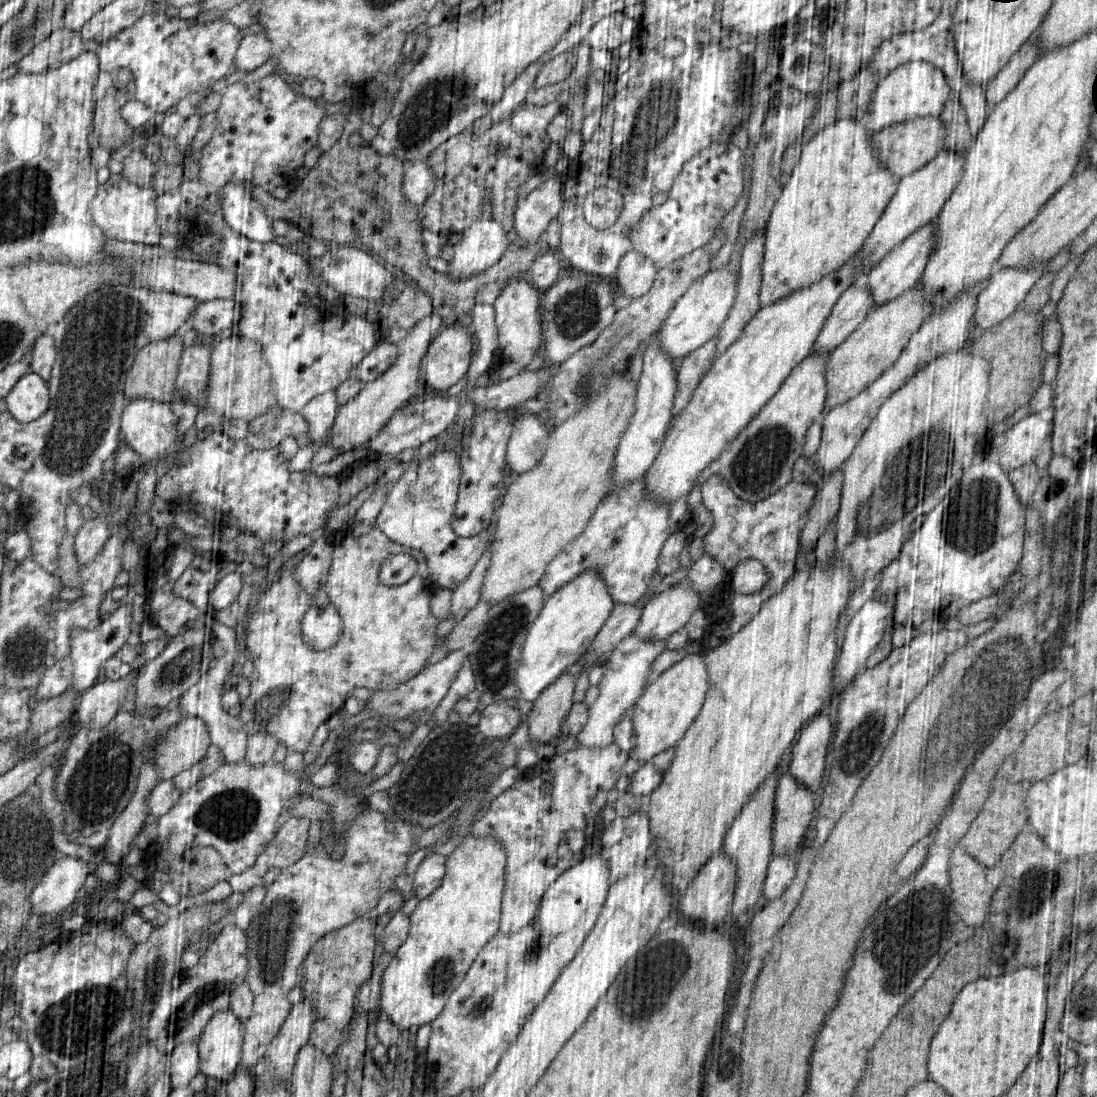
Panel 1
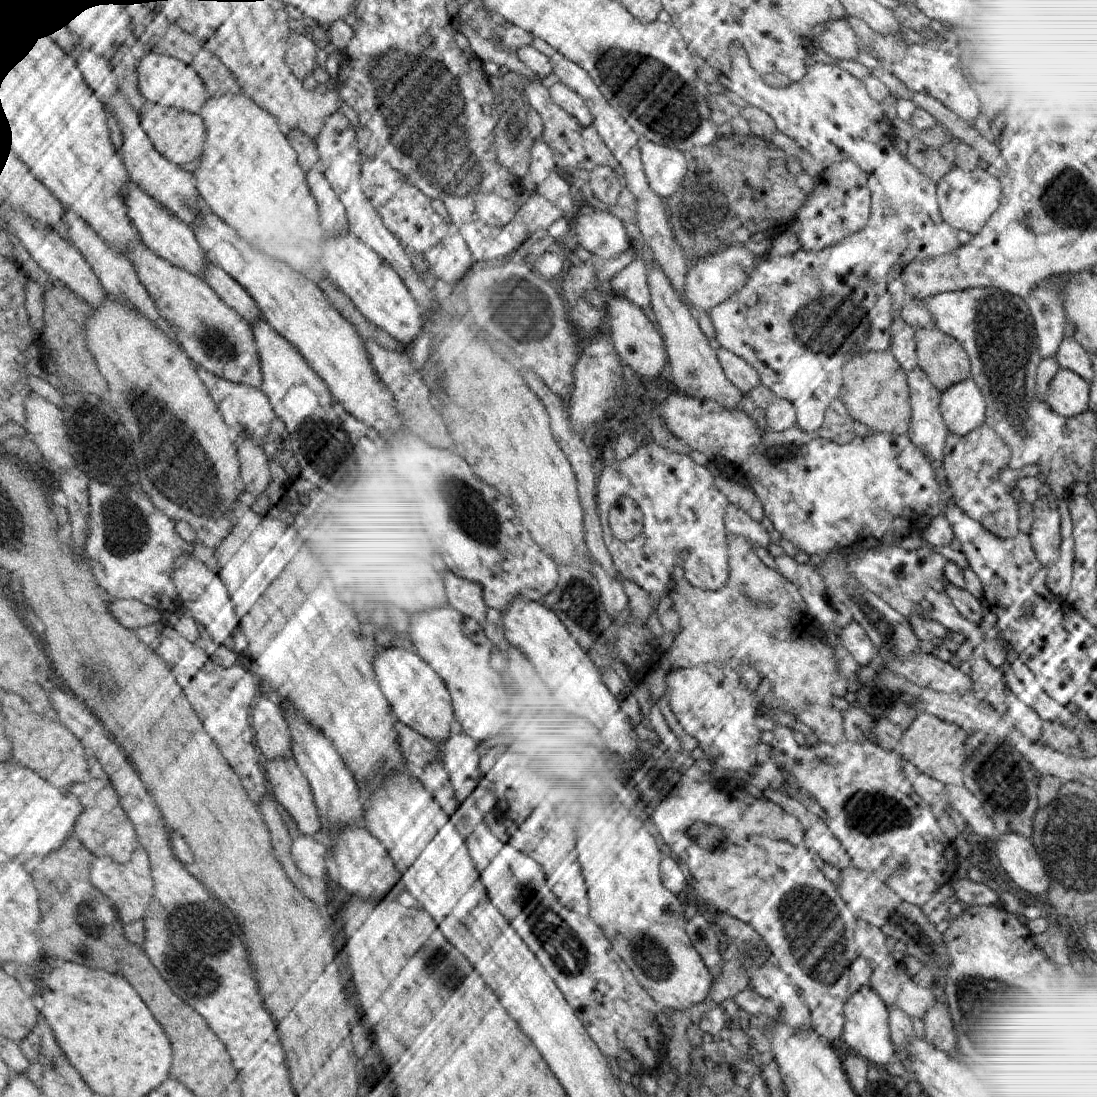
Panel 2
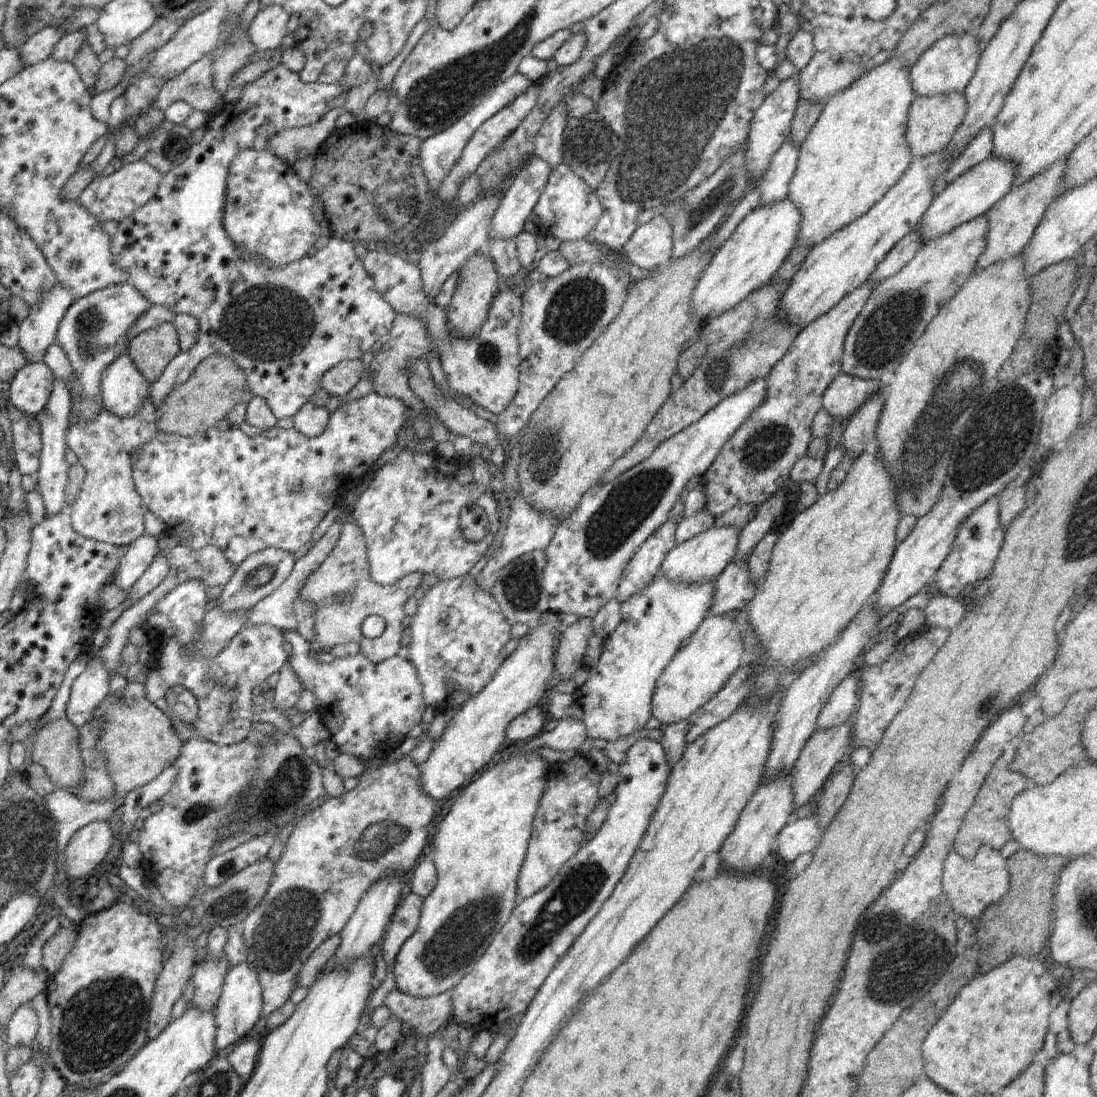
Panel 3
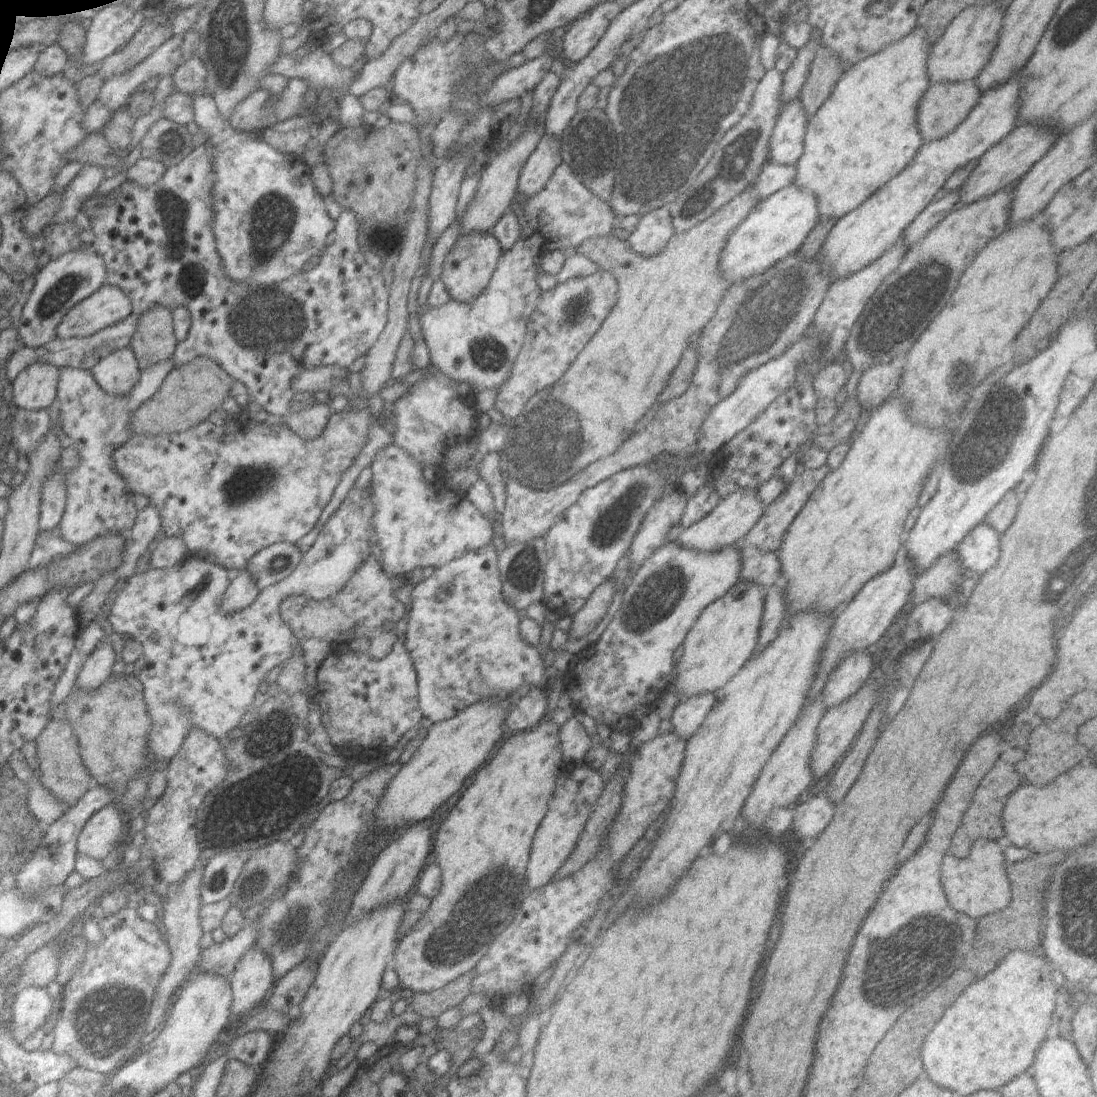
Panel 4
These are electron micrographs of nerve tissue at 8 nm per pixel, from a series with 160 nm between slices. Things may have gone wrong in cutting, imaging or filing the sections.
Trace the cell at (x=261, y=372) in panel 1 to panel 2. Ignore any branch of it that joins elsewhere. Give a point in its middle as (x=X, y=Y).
(x=873, y=387)

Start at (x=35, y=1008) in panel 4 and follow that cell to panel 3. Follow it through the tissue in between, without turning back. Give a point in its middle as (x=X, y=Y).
(x=22, y=1029)

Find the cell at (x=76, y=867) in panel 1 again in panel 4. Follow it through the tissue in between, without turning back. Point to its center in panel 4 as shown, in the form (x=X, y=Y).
(x=100, y=836)

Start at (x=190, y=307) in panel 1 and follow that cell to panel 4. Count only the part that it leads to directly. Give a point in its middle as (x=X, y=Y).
(x=109, y=307)

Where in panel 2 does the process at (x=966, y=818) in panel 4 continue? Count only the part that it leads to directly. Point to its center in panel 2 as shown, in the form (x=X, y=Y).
(x=102, y=826)

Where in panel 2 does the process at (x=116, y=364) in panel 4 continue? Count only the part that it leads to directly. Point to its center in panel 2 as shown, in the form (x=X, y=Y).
(x=963, y=409)

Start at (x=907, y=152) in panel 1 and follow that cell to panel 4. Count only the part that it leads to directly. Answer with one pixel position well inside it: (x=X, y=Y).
(x=944, y=108)

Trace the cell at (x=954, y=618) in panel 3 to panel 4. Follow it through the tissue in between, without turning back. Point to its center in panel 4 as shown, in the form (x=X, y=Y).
(x=928, y=619)

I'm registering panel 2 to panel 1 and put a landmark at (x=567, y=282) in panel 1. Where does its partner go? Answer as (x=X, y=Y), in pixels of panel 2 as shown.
(x=529, y=282)

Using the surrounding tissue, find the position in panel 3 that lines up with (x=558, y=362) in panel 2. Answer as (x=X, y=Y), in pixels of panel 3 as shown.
(x=538, y=362)

